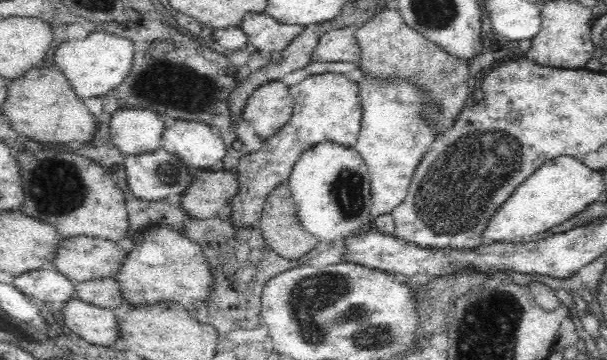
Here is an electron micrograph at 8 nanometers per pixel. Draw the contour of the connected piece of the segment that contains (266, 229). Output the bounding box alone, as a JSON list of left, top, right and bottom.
[258,183,317,261]

